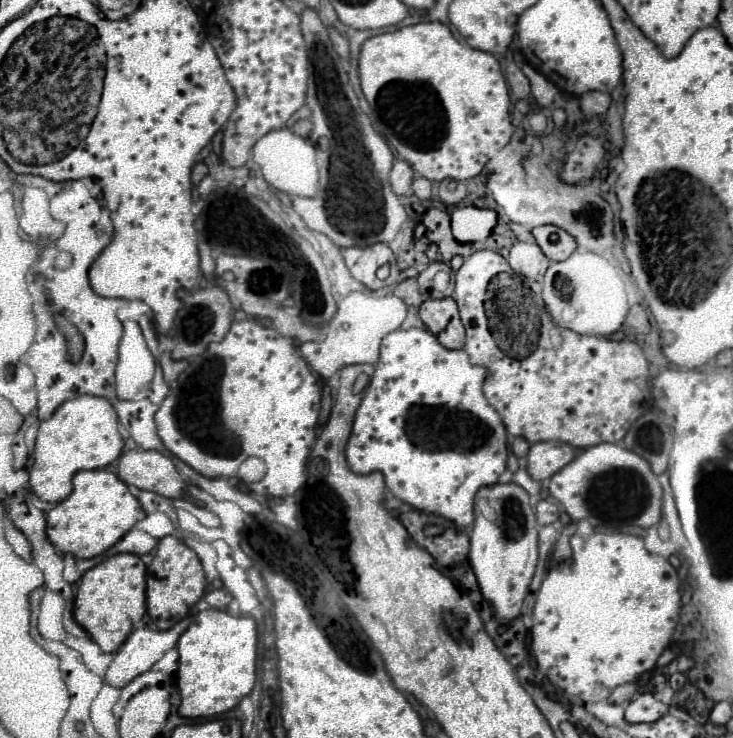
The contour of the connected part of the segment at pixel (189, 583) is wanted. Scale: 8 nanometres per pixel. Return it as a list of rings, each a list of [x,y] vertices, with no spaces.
[[[172,535],[160,539],[156,555],[146,571],[146,611],[150,619],[154,619],[154,623],[162,629],[178,623],[182,617],[186,617],[188,609],[198,603],[198,599],[204,595],[204,589],[206,577],[198,555]]]

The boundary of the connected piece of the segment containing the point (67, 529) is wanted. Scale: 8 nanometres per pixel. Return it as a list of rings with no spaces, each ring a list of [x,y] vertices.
[[[106,469],[78,471],[72,481],[72,493],[58,503],[48,515],[48,539],[62,553],[70,553],[76,559],[90,559],[118,543],[140,519],[144,511],[138,499],[128,491],[128,485],[118,479],[116,473]]]

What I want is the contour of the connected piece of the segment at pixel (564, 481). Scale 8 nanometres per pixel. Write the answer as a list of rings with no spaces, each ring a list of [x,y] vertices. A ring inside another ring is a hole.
[[[600,443],[580,451],[572,463],[550,479],[550,495],[566,507],[572,521],[588,519],[594,527],[638,525],[642,517],[648,517],[650,527],[660,519],[662,487],[658,477],[652,473],[648,461],[616,443]]]

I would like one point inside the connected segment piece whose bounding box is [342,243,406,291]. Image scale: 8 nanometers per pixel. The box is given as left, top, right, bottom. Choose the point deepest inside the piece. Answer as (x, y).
(362, 263)

